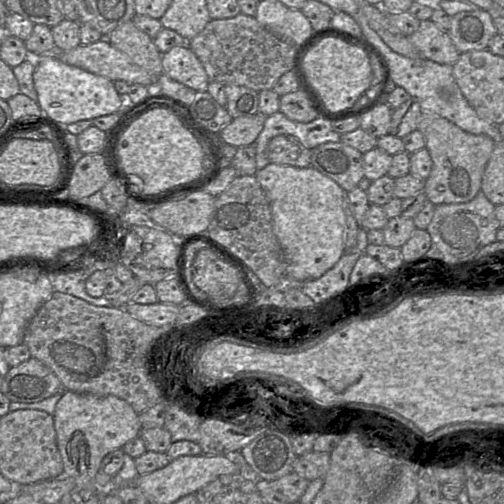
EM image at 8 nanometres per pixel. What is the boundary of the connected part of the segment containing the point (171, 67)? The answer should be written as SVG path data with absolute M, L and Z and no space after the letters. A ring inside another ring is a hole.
M188 45L175 46L162 55L163 74L196 92L207 91L209 77Z

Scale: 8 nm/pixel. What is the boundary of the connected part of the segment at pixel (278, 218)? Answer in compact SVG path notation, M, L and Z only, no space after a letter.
M269 163L255 174L272 213L272 227L282 248L287 274L298 281L320 278L345 252L346 192L312 166Z

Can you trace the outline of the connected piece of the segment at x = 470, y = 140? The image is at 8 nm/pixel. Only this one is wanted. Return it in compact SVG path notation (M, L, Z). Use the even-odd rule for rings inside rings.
M422 110L417 129L425 138L425 148L432 160L423 190L428 201L434 205L471 201L481 189L482 175L495 146L493 139L466 132L448 119Z

